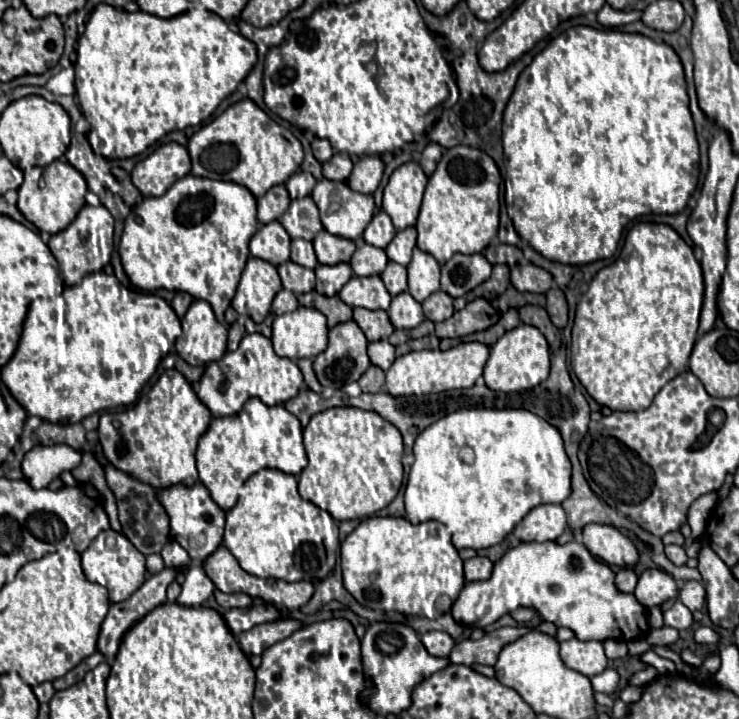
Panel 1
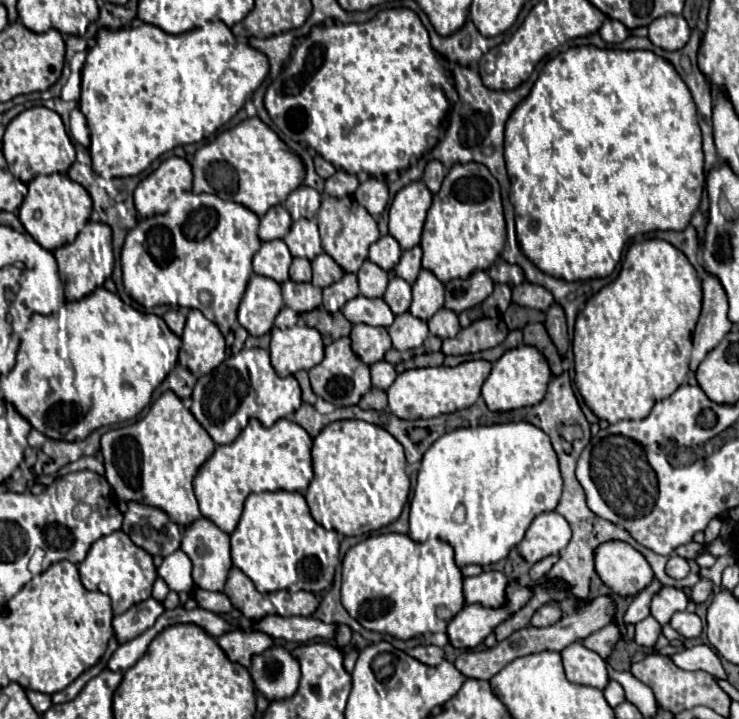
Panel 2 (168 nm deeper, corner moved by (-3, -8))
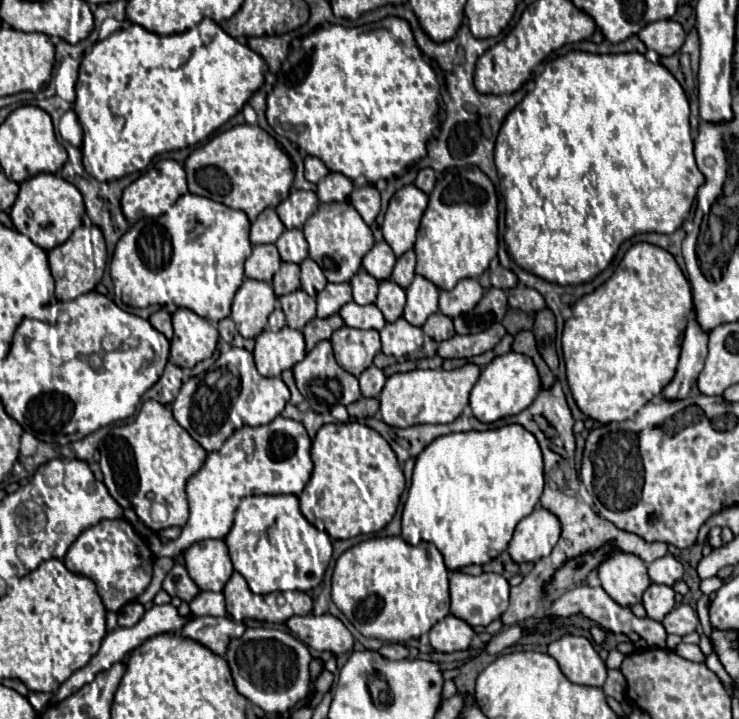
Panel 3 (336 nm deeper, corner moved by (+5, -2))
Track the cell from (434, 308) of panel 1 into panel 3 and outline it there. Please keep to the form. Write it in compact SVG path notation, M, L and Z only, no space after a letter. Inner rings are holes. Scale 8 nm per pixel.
M438 311L426 319L422 331L434 341L444 341L454 335L454 325L452 325L452 319L448 319L444 313Z

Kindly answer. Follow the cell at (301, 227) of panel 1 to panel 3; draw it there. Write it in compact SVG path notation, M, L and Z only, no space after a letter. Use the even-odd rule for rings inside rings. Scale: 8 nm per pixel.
M286 229L284 235L276 241L276 247L280 251L282 261L302 263L308 257L308 243L304 239L302 229Z

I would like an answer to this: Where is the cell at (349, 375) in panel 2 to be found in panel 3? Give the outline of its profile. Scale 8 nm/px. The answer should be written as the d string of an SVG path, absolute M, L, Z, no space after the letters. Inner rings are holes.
M320 341L312 351L308 351L308 355L300 363L294 365L292 371L300 393L308 401L310 409L314 409L316 413L328 413L334 405L350 405L360 397L358 379L354 375L348 375L348 371L344 371L336 363L330 341Z

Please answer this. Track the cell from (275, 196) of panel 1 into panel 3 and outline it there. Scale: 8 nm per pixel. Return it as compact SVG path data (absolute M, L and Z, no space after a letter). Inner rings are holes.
M268 207L252 223L250 241L254 245L258 245L258 243L274 243L280 237L282 231L284 231L284 223L280 221L278 213L272 207Z

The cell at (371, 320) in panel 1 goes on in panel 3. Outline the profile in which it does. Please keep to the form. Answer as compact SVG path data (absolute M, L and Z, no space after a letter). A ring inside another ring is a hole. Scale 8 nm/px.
M346 325L332 335L330 343L338 365L356 377L372 365L374 355L380 351L378 331L360 331Z

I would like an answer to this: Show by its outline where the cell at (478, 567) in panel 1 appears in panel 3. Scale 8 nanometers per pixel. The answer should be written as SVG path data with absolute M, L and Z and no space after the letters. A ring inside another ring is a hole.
M454 571L450 575L450 613L464 619L468 625L488 625L490 621L498 619L504 609L508 607L508 581L498 573L482 573L482 575L464 575Z

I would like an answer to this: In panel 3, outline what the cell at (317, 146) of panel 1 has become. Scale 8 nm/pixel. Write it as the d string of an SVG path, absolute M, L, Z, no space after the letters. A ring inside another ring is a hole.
M308 155L306 157L306 179L312 183L318 183L322 177L326 177L330 171L328 167L322 163L322 159Z

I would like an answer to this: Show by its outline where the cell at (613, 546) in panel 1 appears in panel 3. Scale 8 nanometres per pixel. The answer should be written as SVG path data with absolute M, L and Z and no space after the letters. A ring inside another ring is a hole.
M626 551L612 555L612 559L604 559L598 577L604 591L622 607L642 601L642 593L652 583L646 573L646 563L638 555Z

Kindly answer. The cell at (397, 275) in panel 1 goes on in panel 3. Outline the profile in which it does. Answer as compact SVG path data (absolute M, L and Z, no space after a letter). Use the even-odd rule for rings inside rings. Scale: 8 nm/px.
M392 279L380 281L376 305L384 313L386 321L396 321L398 317L402 317L404 303L406 303L406 293L398 283L394 283Z

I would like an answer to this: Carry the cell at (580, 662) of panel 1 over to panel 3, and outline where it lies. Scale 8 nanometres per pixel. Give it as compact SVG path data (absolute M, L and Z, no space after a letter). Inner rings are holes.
M564 635L548 645L548 655L558 661L572 683L602 687L606 681L606 665L586 637Z

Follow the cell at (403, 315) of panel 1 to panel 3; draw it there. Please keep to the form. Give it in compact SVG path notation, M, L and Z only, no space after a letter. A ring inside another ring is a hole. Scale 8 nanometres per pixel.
M404 317L396 319L394 323L386 323L380 331L382 337L382 351L386 355L402 357L414 353L424 343L424 333L420 327L412 327Z

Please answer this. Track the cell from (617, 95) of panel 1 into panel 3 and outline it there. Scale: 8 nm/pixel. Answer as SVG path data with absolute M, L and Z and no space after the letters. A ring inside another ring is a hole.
M570 51L562 57L554 57L546 61L542 71L534 77L534 89L508 113L496 138L494 159L496 159L496 169L500 175L500 191L504 195L506 205L504 241L508 245L508 253L512 255L512 259L520 267L524 267L524 271L532 271L534 275L550 283L558 283L558 285L586 283L610 265L622 241L630 239L632 235L646 233L646 231L674 233L682 225L682 221L688 217L696 191L704 183L704 175L700 173L694 161L694 139L690 133L688 117L690 117L688 99L680 83L674 79L674 75L664 65L648 61L638 51L618 53L618 55Z

